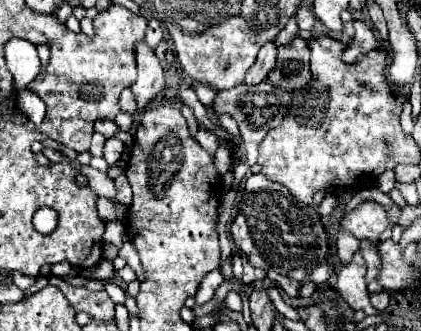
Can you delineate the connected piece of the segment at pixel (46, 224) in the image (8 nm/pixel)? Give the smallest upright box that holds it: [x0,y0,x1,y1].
[34,206,58,234]

